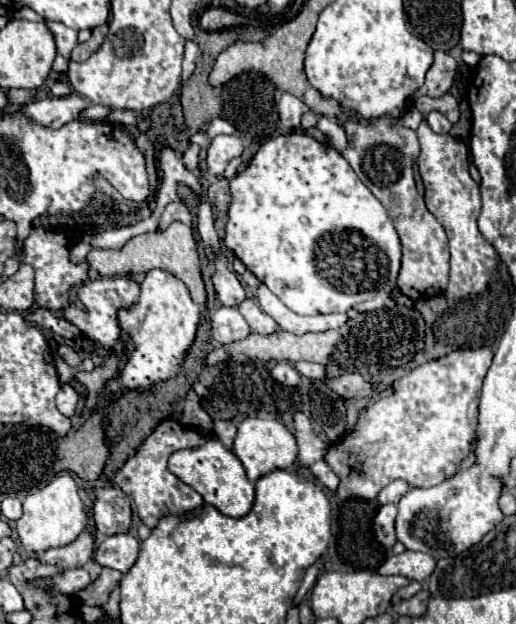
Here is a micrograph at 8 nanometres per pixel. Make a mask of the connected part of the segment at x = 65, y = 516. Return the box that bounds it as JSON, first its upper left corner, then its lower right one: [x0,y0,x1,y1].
[17,471,87,553]

